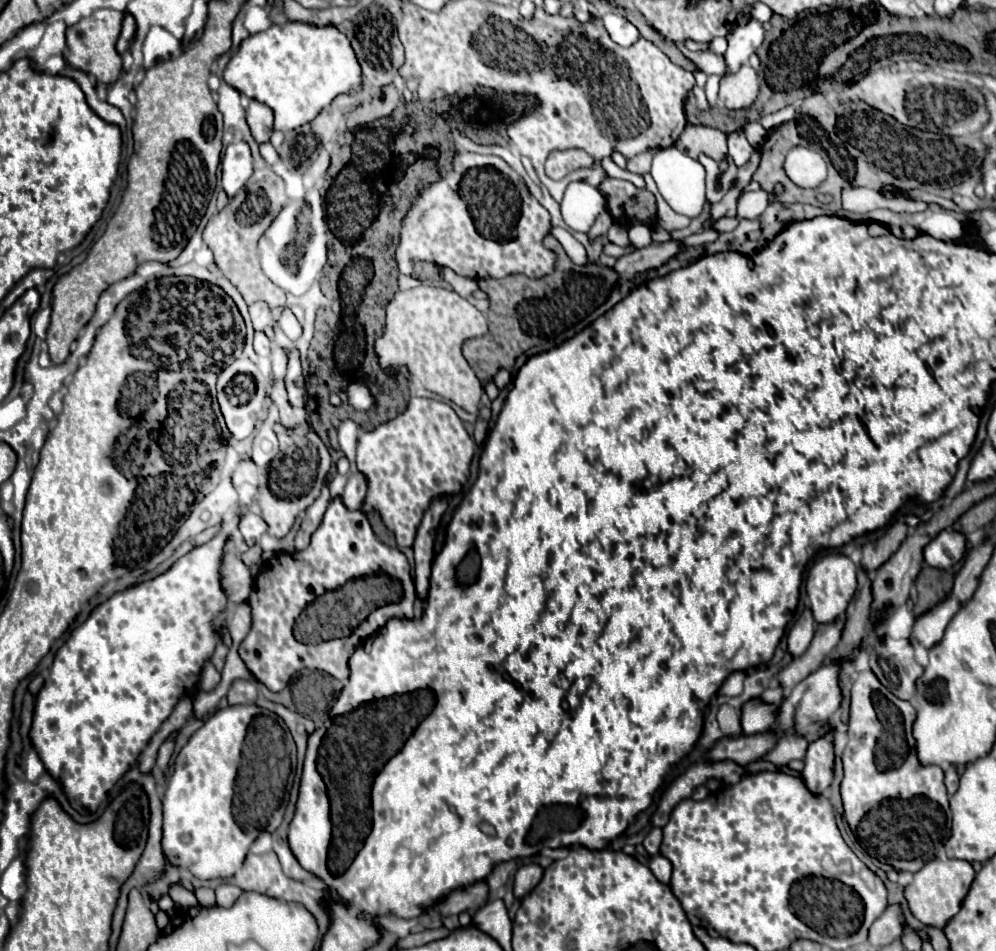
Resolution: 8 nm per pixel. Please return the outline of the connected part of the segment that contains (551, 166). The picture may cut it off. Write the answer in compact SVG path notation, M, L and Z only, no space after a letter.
M564 150L564 152L552 152L546 160L546 174L552 180L560 180L566 176L566 172L572 172L580 166L592 166L592 158L580 150L580 152L572 152L572 150Z

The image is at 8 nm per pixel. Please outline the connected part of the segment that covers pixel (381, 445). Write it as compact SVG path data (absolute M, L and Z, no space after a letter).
M412 398L406 412L380 424L372 432L360 434L356 466L368 478L368 494L362 510L368 512L376 508L384 524L396 534L398 546L412 546L416 528L430 500L440 494L458 494L468 480L474 450L474 440L448 404Z

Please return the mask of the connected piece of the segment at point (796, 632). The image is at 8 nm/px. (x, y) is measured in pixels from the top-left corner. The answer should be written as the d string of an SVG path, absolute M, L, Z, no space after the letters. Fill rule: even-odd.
M804 608L800 618L794 622L792 630L788 632L788 652L792 656L800 656L808 648L814 636L814 626L816 626L816 620L812 620L812 610Z

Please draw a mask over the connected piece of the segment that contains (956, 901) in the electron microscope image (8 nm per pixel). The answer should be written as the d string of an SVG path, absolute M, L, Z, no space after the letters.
M930 860L920 872L914 874L914 882L904 888L908 906L912 914L924 924L934 926L938 930L944 930L948 920L960 912L960 904L964 902L964 896L968 894L968 888L972 886L976 872L970 862L966 860Z

